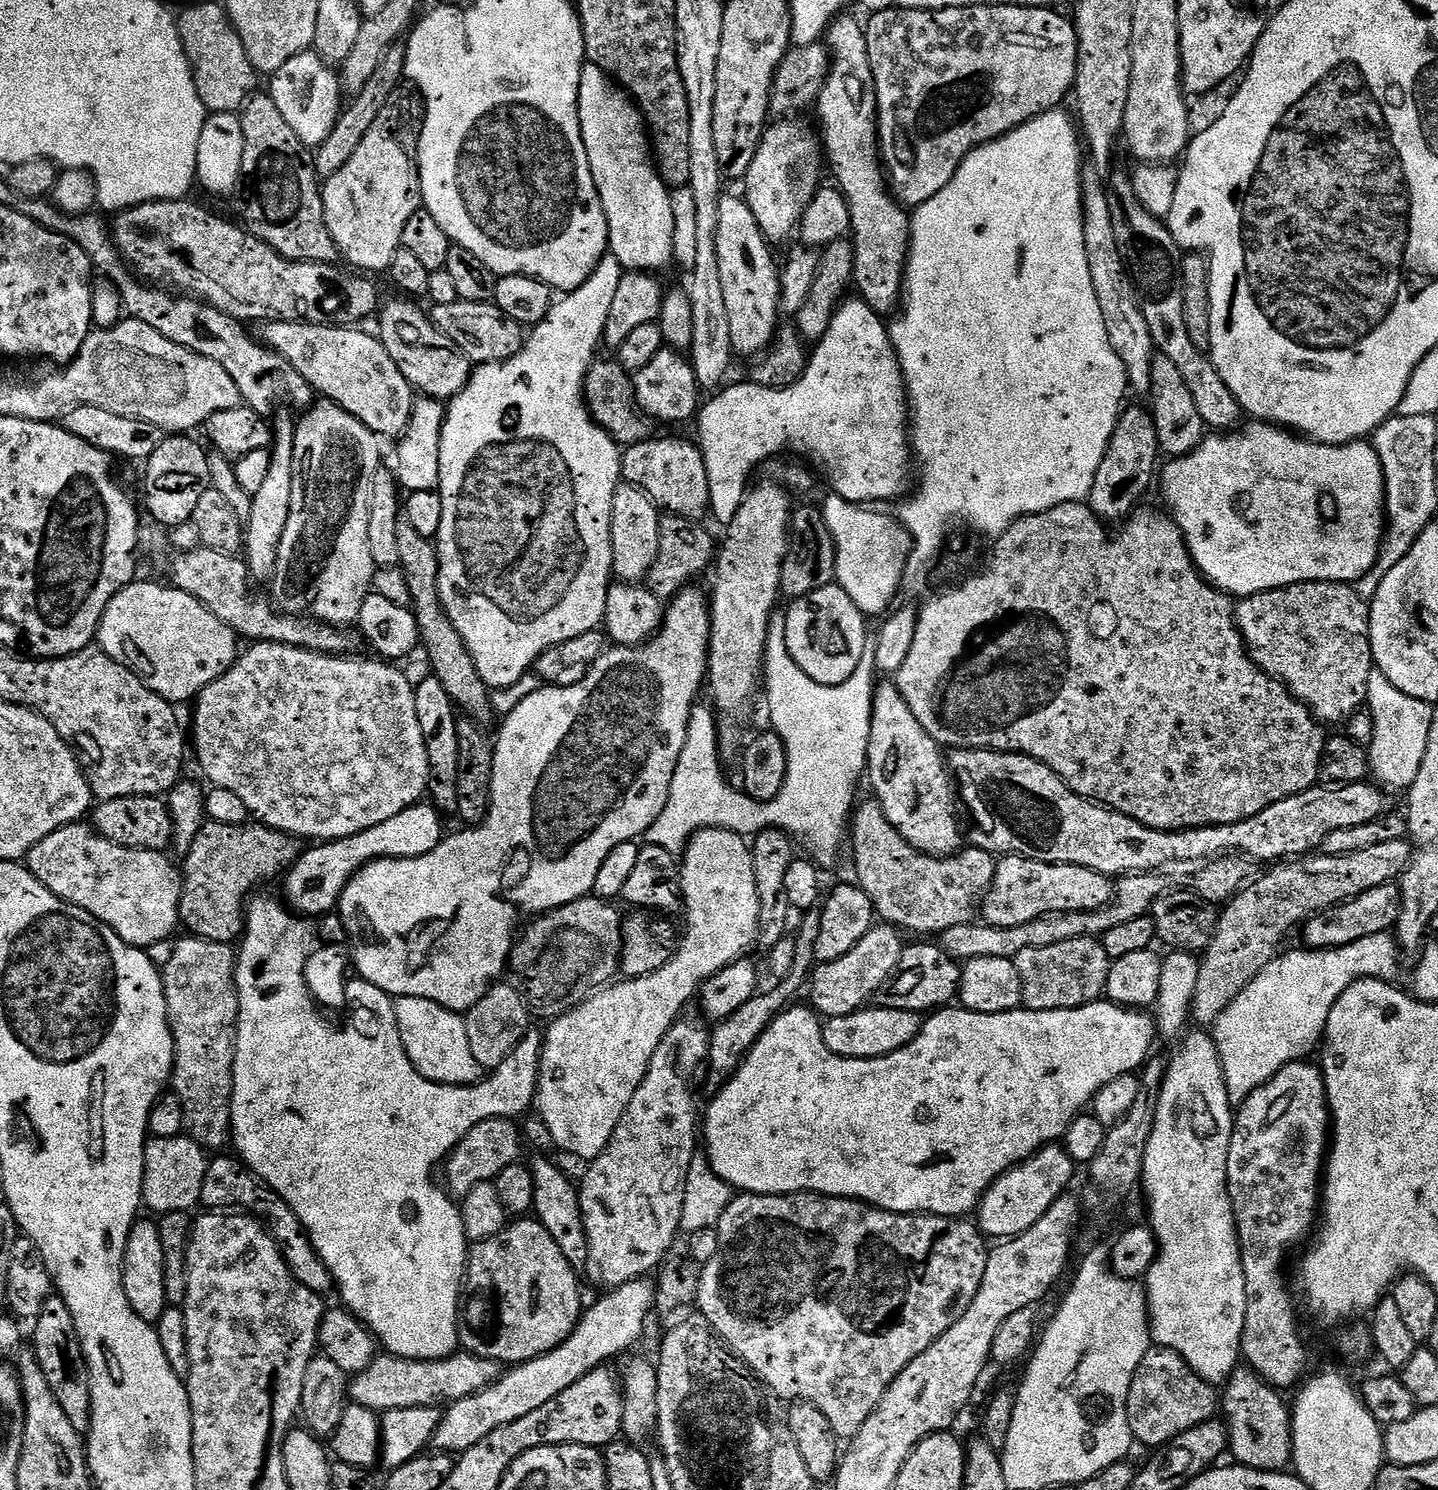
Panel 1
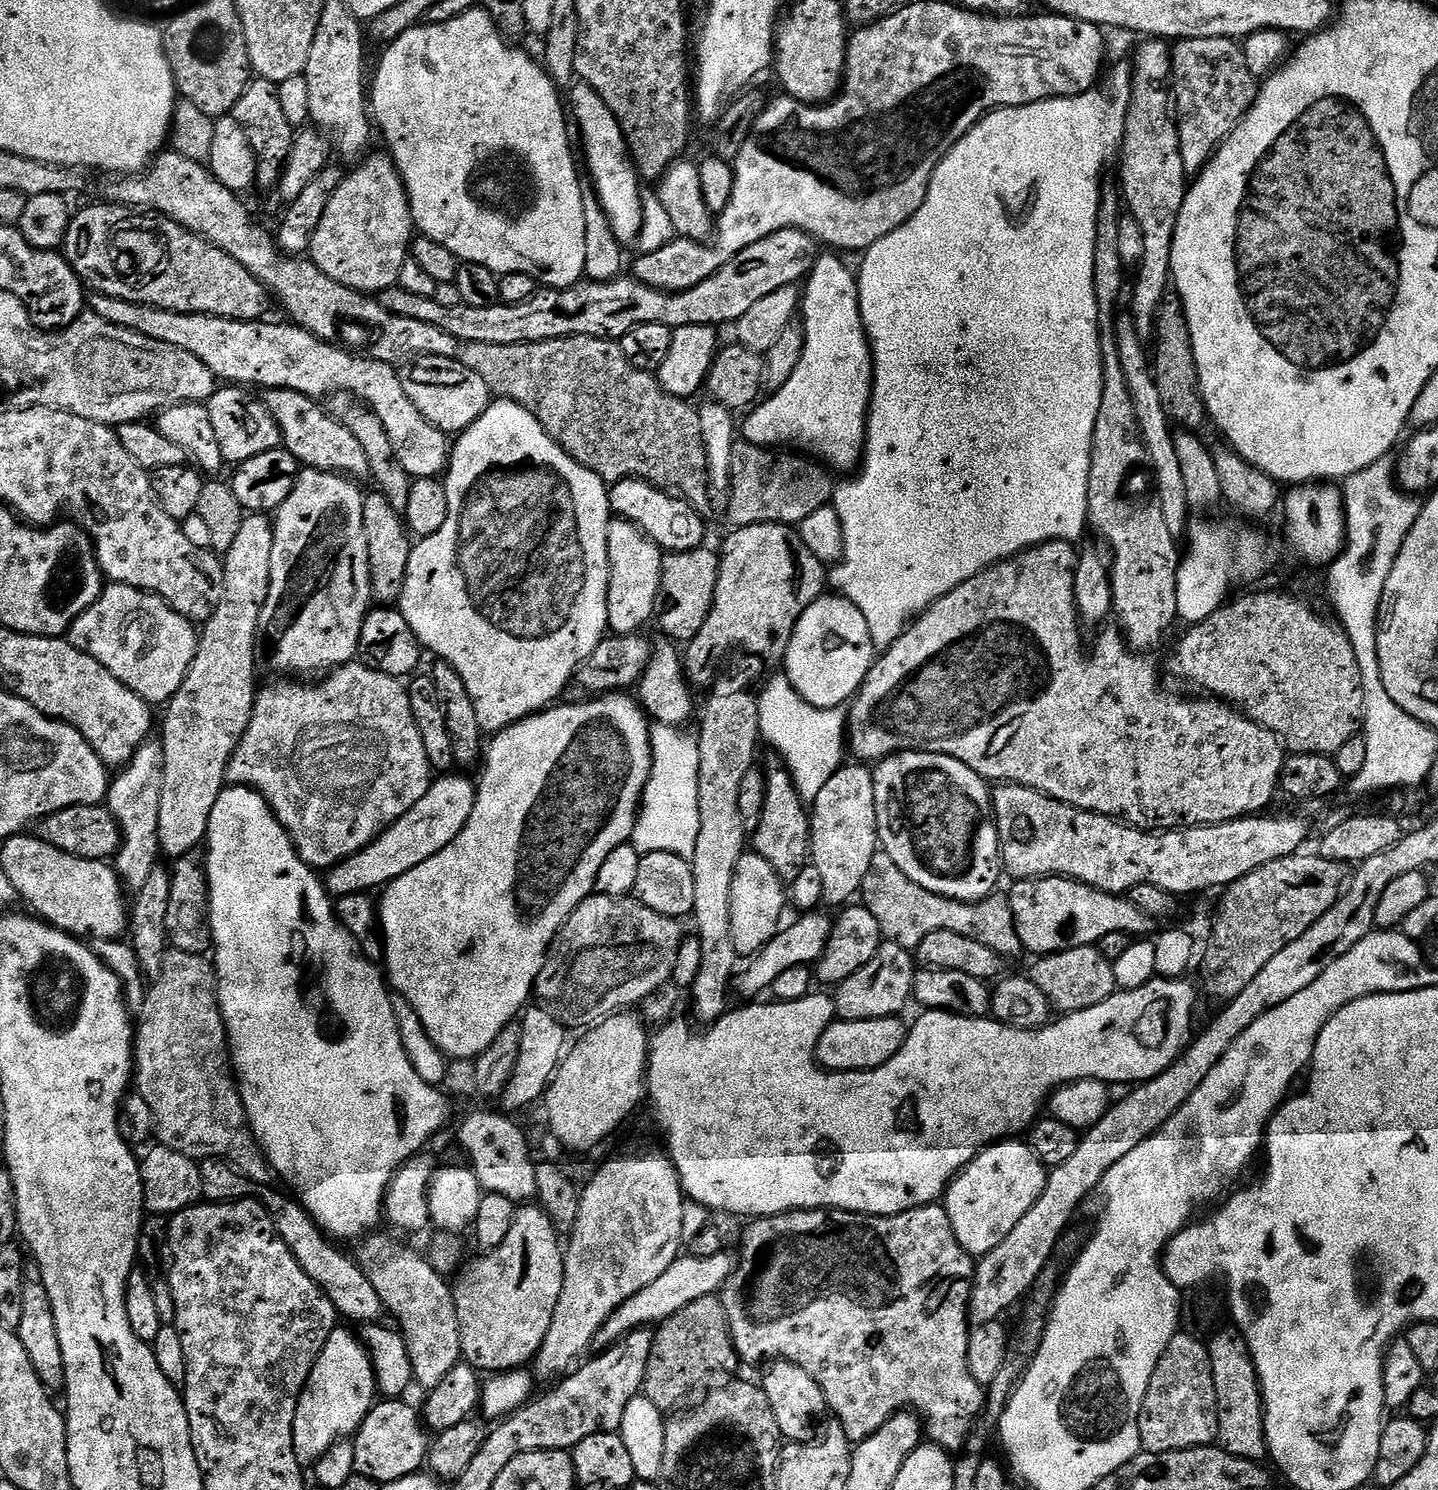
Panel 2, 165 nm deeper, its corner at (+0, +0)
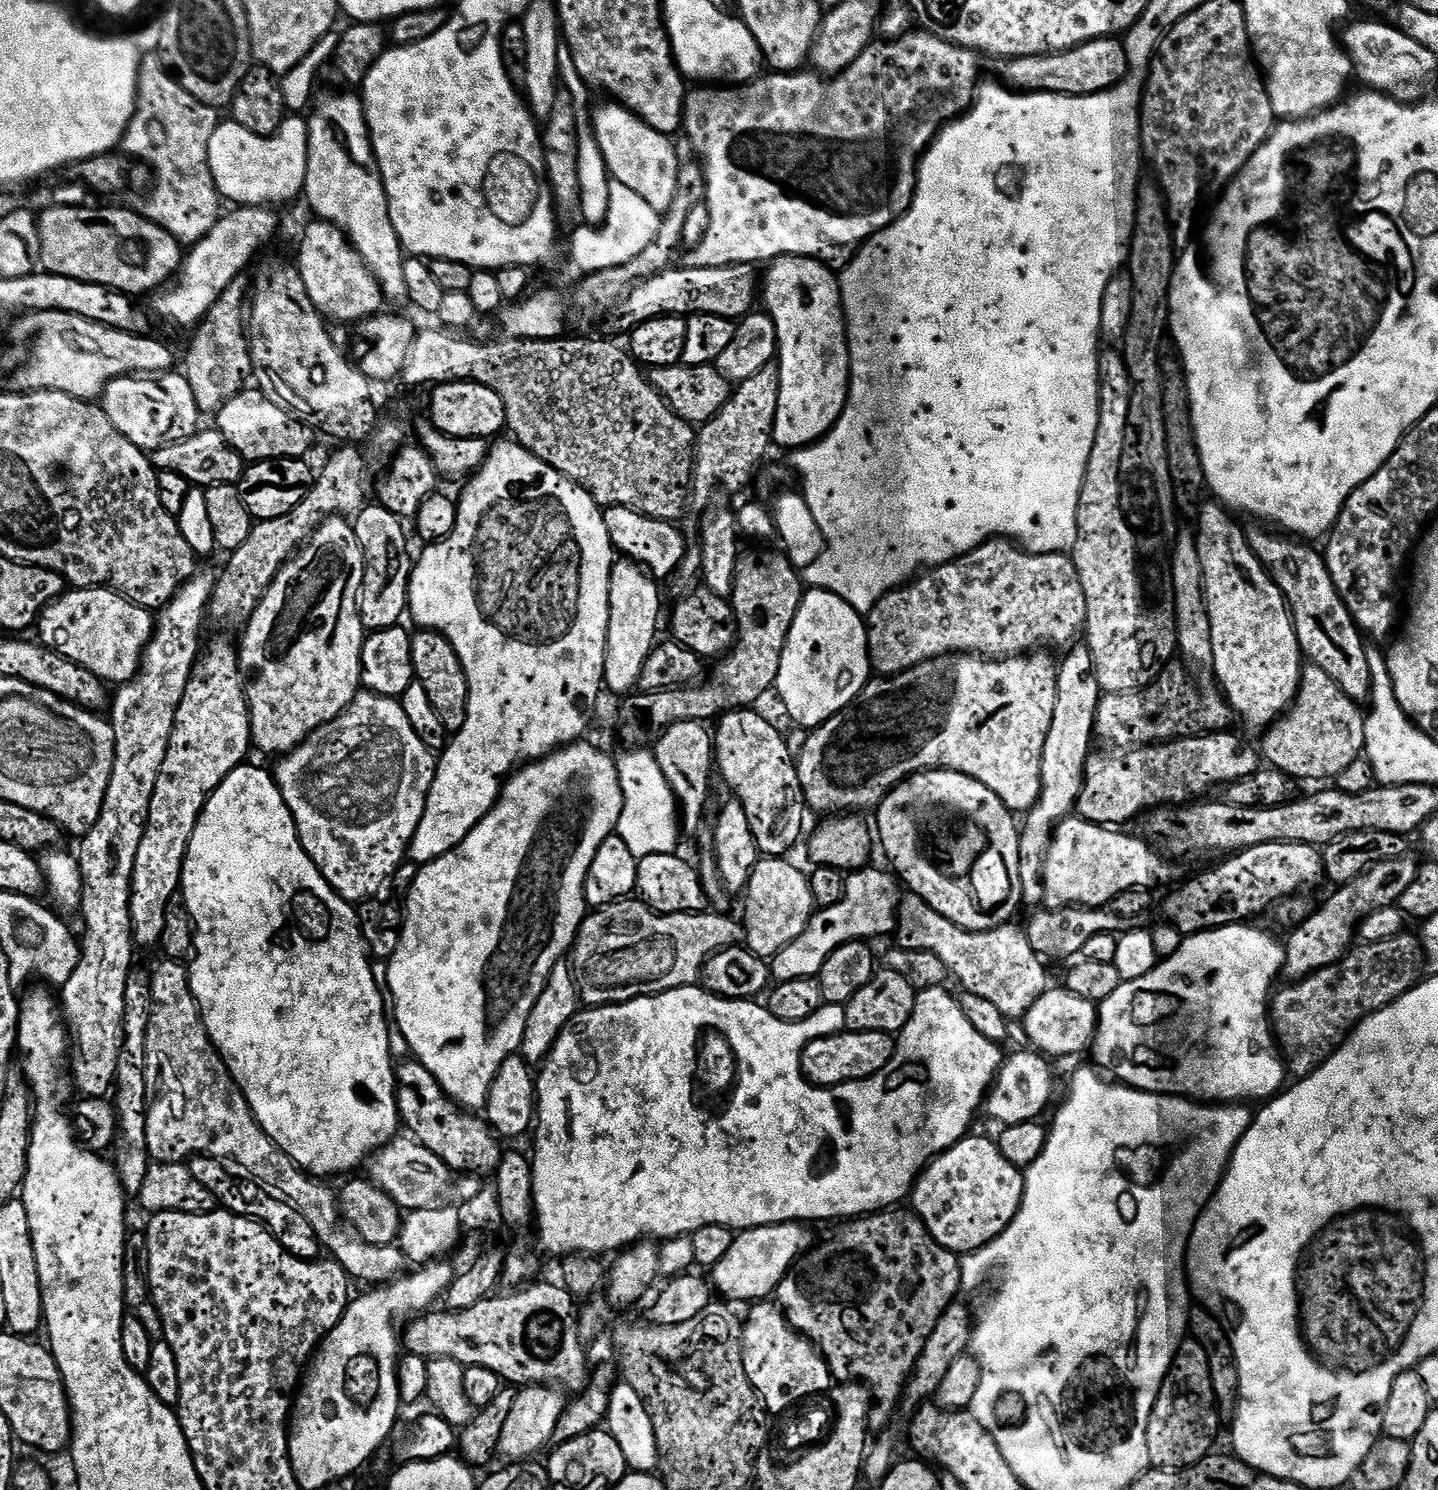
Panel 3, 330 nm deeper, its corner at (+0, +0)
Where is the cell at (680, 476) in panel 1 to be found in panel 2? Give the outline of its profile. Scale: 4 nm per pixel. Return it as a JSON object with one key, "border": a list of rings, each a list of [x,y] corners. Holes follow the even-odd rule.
{"border":[[[629,478],[611,485],[608,489],[608,507],[619,519],[637,524],[665,553],[694,550],[705,543],[705,517],[687,500],[656,487],[649,480]]]}

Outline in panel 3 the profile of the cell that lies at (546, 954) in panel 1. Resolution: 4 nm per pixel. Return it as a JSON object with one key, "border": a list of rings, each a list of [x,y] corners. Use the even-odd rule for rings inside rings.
{"border":[[[625,898],[617,900],[615,904],[604,904],[601,908],[589,911],[584,920],[580,923],[580,932],[576,936],[576,942],[570,949],[570,963],[572,965],[572,978],[576,981],[576,990],[579,999],[585,1005],[600,1008],[604,1004],[621,1004],[627,1000],[633,1000],[635,996],[653,996],[659,992],[668,992],[671,988],[691,988],[699,985],[702,980],[702,973],[708,959],[715,952],[720,952],[724,948],[731,948],[739,945],[742,940],[742,924],[739,919],[731,920],[716,910],[705,910],[703,912],[656,912],[649,908],[643,900],[639,898]]]}

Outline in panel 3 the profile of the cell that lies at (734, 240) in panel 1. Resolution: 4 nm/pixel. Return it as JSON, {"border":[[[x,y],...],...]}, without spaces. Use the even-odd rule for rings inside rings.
{"border":[[[615,102],[604,103],[608,104],[602,105],[597,110],[596,117],[591,117],[590,123],[598,146],[602,150],[602,158],[608,167],[609,177],[622,182],[627,189],[634,190],[634,193],[658,213],[663,214],[666,210],[670,210],[670,202],[674,202],[674,189],[678,186],[678,170],[682,163],[682,157],[676,153],[676,148],[672,145],[673,141],[658,130],[654,130],[646,122],[639,120],[630,109]]]}

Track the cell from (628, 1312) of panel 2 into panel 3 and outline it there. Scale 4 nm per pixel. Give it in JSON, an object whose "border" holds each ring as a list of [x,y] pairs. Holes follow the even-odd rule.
{"border":[[[793,1222],[791,1224],[767,1224],[761,1228],[743,1229],[737,1235],[734,1246],[730,1246],[730,1250],[726,1250],[726,1258],[719,1260],[710,1269],[710,1280],[715,1291],[719,1295],[721,1292],[722,1295],[729,1296],[729,1298],[724,1297],[729,1301],[748,1300],[747,1302],[760,1302],[771,1297],[782,1278],[792,1268],[792,1265],[804,1255],[807,1249],[813,1247],[814,1239],[812,1240],[811,1234],[804,1228],[807,1227],[803,1223]]]}

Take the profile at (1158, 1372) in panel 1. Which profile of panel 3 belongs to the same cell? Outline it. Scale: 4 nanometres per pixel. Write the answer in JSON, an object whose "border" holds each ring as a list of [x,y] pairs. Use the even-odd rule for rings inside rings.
{"border":[[[1185,1338],[1172,1360],[1172,1369],[1160,1387],[1158,1398],[1152,1407],[1146,1430],[1146,1446],[1150,1446],[1150,1465],[1153,1468],[1189,1468],[1194,1462],[1206,1458],[1215,1448],[1216,1435],[1220,1432],[1222,1413],[1216,1402],[1216,1395],[1210,1382],[1210,1362],[1206,1350],[1197,1340]]]}

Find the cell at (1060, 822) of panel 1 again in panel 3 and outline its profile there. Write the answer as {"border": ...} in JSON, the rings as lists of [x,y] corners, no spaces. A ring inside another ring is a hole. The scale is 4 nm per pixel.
{"border":[[[1083,818],[1061,820],[1052,833],[1052,841],[1044,855],[1042,883],[1047,907],[1104,908],[1120,892],[1155,889],[1156,883],[1164,884],[1172,876],[1172,868],[1167,862],[1169,863],[1153,845],[1139,835],[1127,836],[1124,830],[1113,830],[1103,824],[1091,824]]]}

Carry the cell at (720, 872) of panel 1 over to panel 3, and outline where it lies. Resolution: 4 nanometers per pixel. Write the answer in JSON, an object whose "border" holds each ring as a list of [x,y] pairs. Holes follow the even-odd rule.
{"border":[[[761,858],[756,861],[750,874],[748,887],[743,893],[744,916],[742,915],[742,940],[754,953],[765,958],[771,958],[781,952],[798,934],[806,930],[814,911],[812,891],[808,885],[808,876],[800,873],[788,858]]]}

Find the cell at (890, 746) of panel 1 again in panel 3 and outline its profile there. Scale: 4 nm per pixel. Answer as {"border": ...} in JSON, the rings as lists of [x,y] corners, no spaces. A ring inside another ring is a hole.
{"border":[[[934,768],[916,772],[901,784],[895,784],[884,795],[874,816],[879,847],[880,844],[884,847],[895,875],[903,883],[904,880],[908,883],[907,891],[911,895],[921,896],[927,904],[934,906],[934,910],[938,910],[938,914],[942,914],[942,918],[950,918],[950,922],[968,932],[1001,928],[1013,919],[1016,907],[1022,904],[1018,874],[1020,828],[1017,817],[1004,805],[1002,798],[994,794],[994,790],[986,790],[982,782],[966,774]]]}

